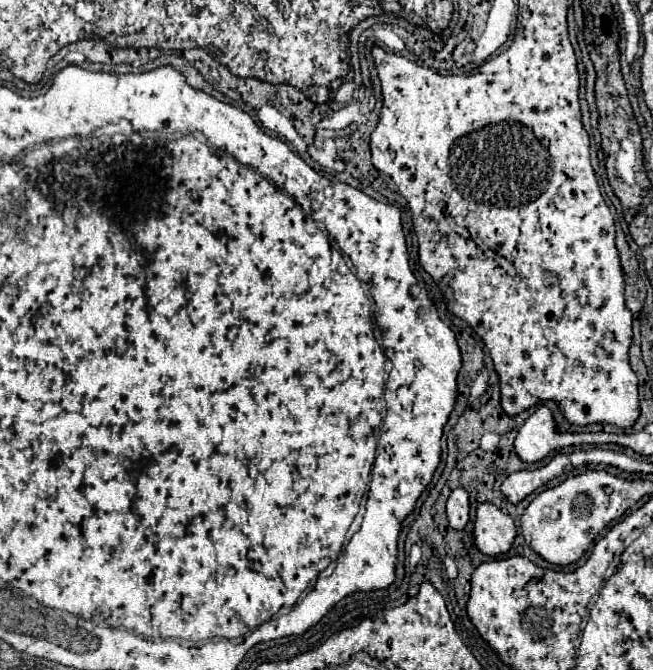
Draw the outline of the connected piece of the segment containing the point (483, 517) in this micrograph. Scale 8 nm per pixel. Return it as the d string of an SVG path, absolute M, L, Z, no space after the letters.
M483 503L477 509L475 517L475 545L485 555L507 553L515 539L515 523L511 515L503 513L493 503Z

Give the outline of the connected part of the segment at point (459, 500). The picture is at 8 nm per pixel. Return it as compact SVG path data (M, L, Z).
M455 489L447 499L447 519L453 529L463 529L469 521L469 495L465 489Z

